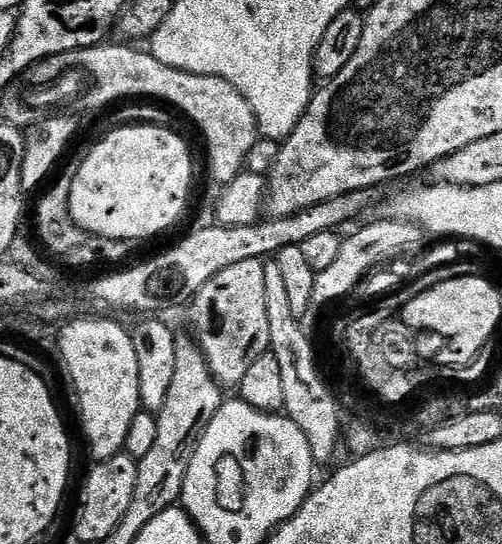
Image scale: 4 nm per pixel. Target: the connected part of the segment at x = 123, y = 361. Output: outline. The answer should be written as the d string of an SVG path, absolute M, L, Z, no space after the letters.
M73 319L67 323L59 331L59 356L65 362L69 379L77 390L77 403L81 406L81 427L85 430L89 451L94 455L92 458L97 461L110 459L124 452L131 421L135 421L137 412L142 410L139 397L139 360L135 358L133 337L127 327L113 319Z

